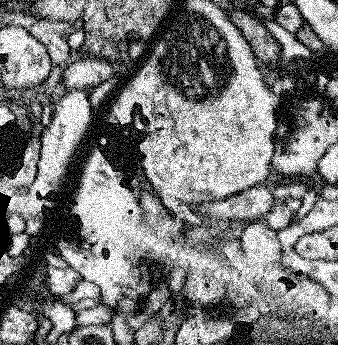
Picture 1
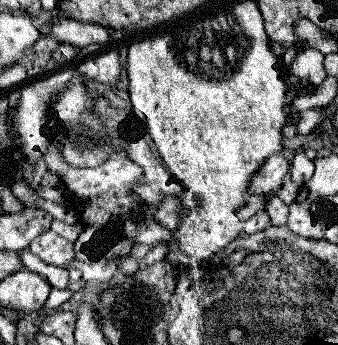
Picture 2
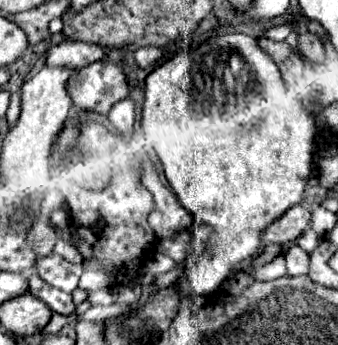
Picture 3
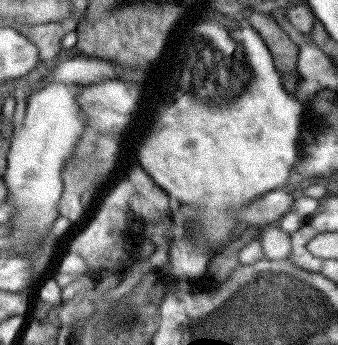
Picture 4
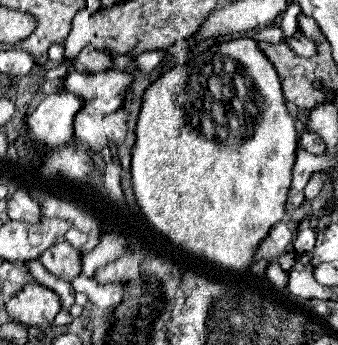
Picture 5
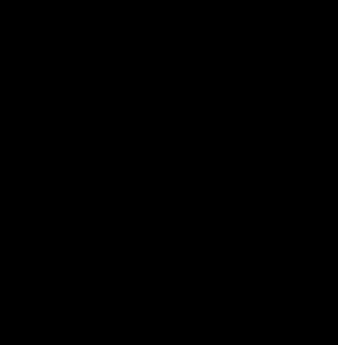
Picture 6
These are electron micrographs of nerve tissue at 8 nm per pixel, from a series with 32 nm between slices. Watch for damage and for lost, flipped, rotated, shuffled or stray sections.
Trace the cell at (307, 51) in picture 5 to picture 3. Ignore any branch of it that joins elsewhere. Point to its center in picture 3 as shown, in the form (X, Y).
(311, 45)

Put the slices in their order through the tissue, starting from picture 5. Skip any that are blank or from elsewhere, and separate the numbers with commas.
5, 2, 3, 4, 1

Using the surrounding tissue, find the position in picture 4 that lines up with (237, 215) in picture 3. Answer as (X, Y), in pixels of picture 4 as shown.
(213, 196)

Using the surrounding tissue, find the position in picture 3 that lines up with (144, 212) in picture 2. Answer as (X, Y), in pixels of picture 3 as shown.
(151, 242)

